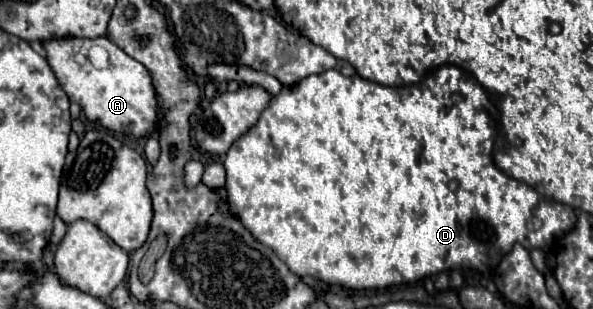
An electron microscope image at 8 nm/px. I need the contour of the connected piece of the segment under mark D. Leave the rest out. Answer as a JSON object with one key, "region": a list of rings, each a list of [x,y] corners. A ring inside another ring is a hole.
{"region":[[[455,65],[439,67],[431,73],[431,77],[423,79],[421,83],[395,89],[385,87],[379,83],[369,83],[367,79],[353,75],[345,77],[339,71],[331,69],[321,75],[311,75],[291,87],[283,87],[283,91],[271,97],[269,107],[261,113],[255,127],[251,127],[239,141],[229,149],[223,165],[227,171],[227,197],[231,211],[241,219],[243,225],[267,247],[271,247],[281,261],[289,265],[289,271],[299,277],[313,277],[325,283],[337,283],[347,289],[385,289],[391,285],[415,283],[423,277],[437,275],[447,269],[459,267],[479,267],[487,263],[489,251],[509,253],[515,243],[521,243],[525,249],[545,249],[563,233],[573,229],[575,225],[575,211],[569,205],[555,203],[549,199],[549,205],[541,205],[541,195],[525,185],[523,181],[515,181],[507,177],[493,161],[493,143],[497,137],[499,127],[499,111],[487,97],[487,91],[477,85],[477,79],[471,73]]]}

